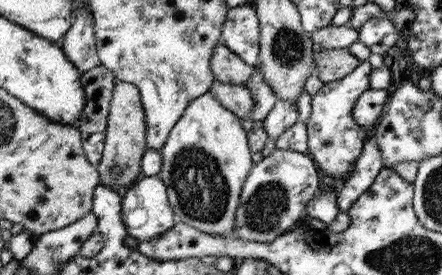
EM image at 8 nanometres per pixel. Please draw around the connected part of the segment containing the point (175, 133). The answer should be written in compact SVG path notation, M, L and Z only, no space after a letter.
M205 92L188 105L160 152L162 166L158 177L167 186L168 202L177 220L213 237L237 238L236 212L240 207L241 187L254 166L251 145L247 145L247 131L241 127L237 115L211 92Z

